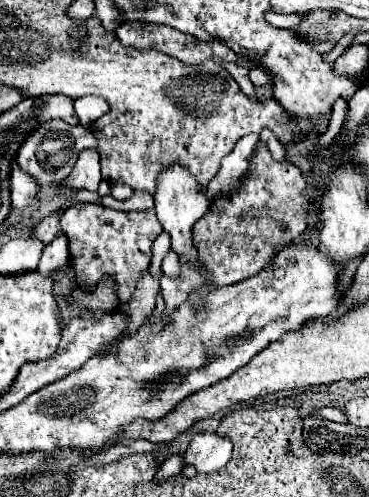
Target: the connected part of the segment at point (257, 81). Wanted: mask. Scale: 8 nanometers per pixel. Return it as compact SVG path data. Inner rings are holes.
M255 67L249 71L249 78L251 79L254 86L262 86L270 83L272 77L270 74L261 67Z

